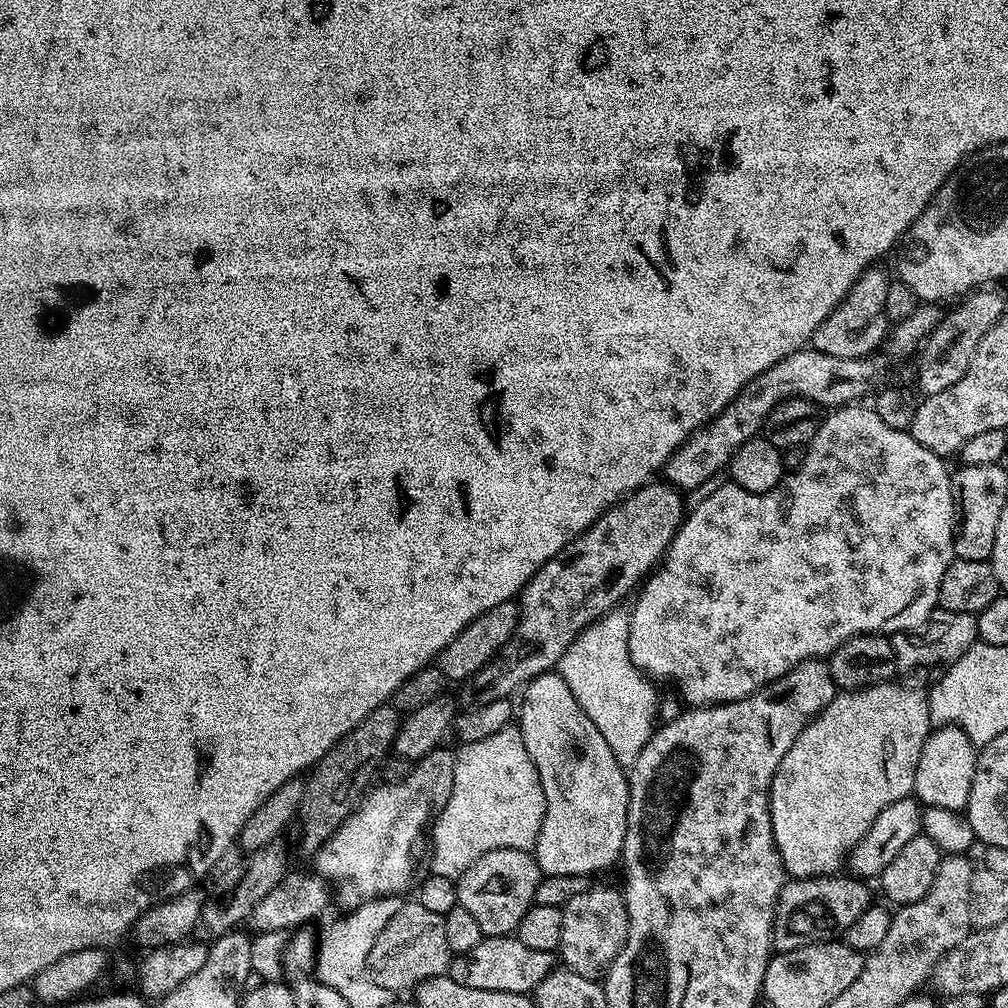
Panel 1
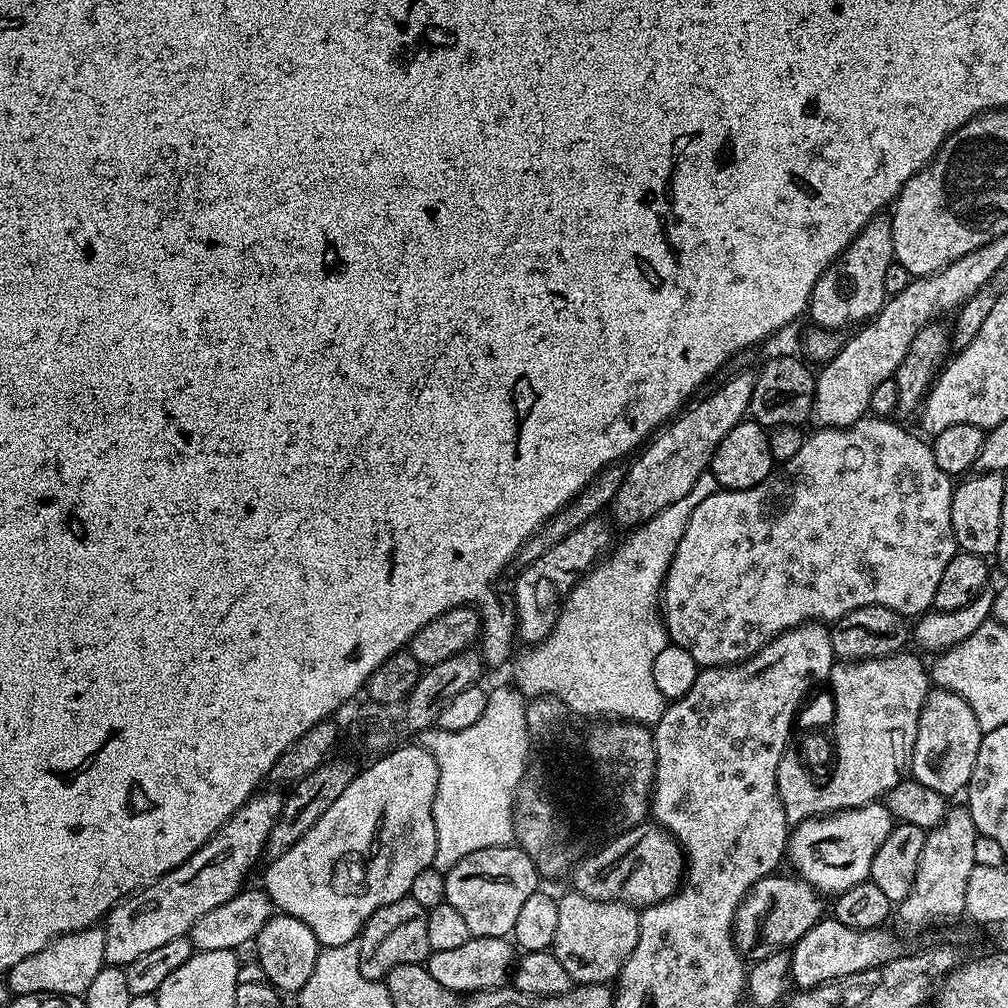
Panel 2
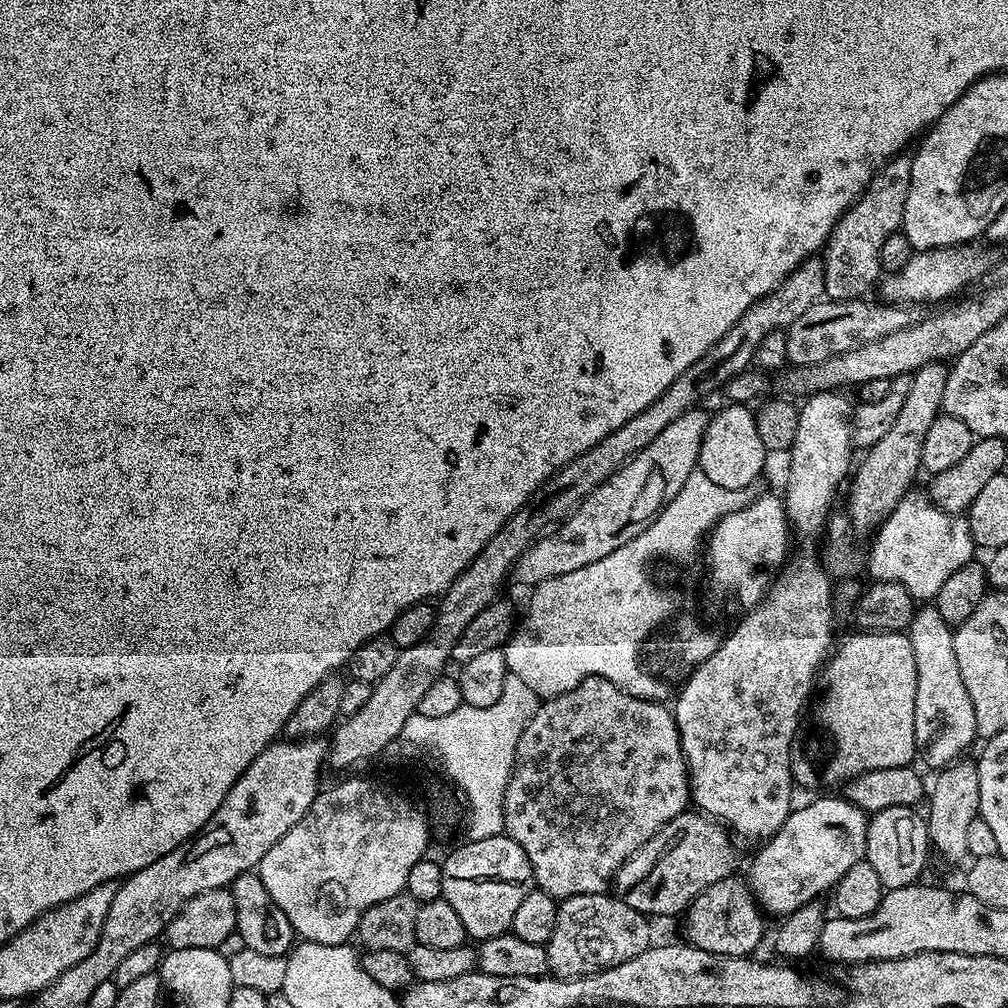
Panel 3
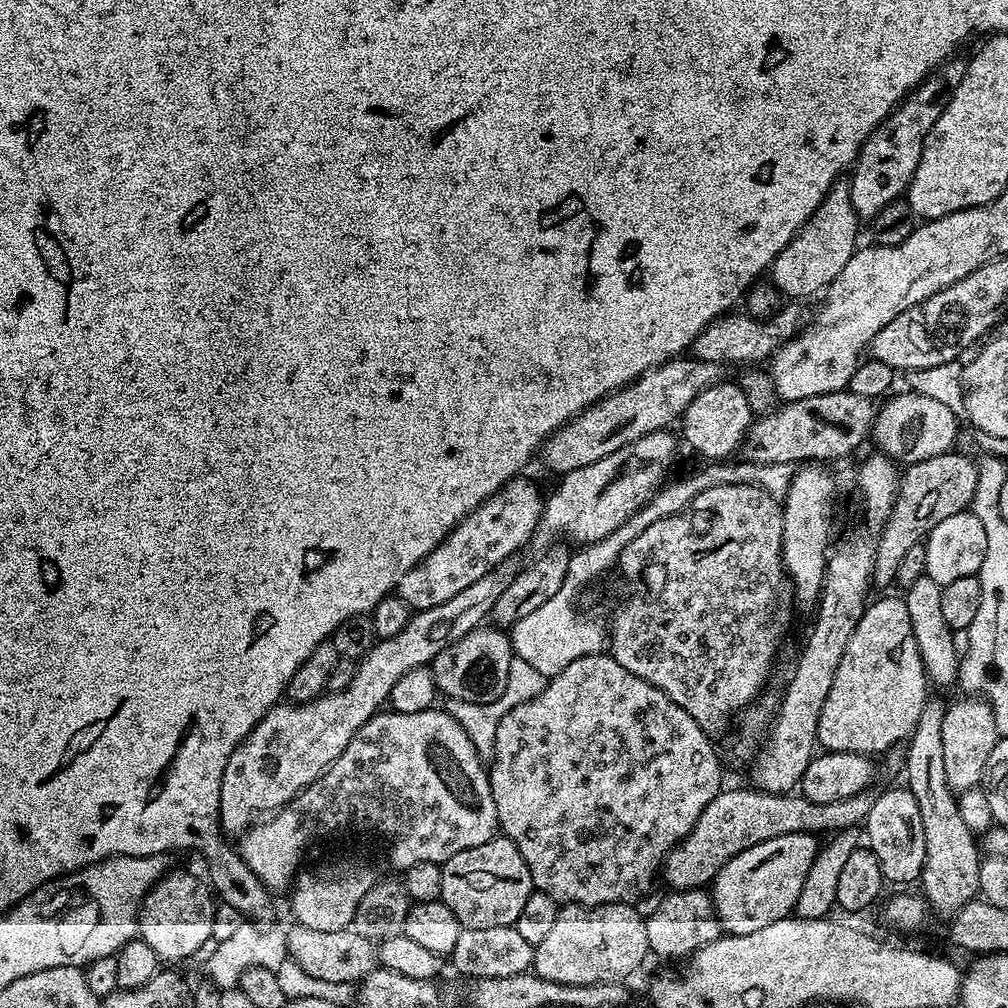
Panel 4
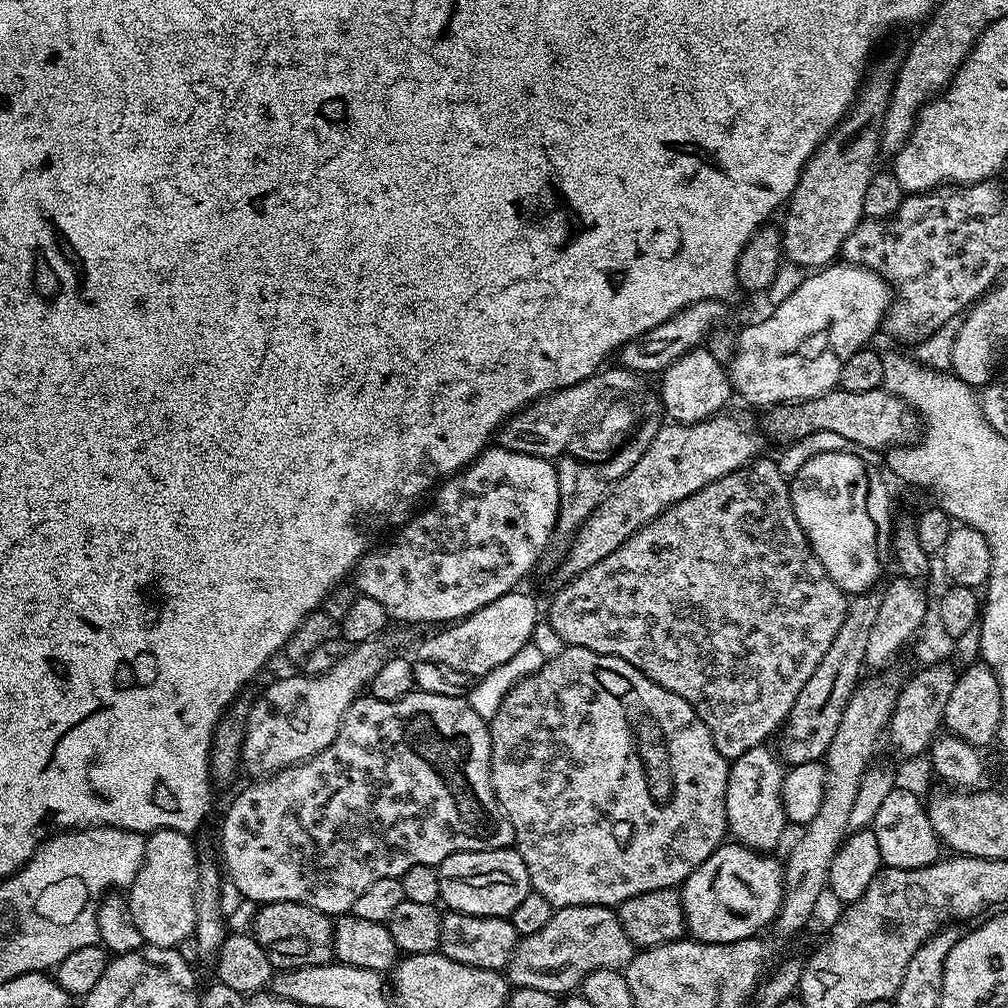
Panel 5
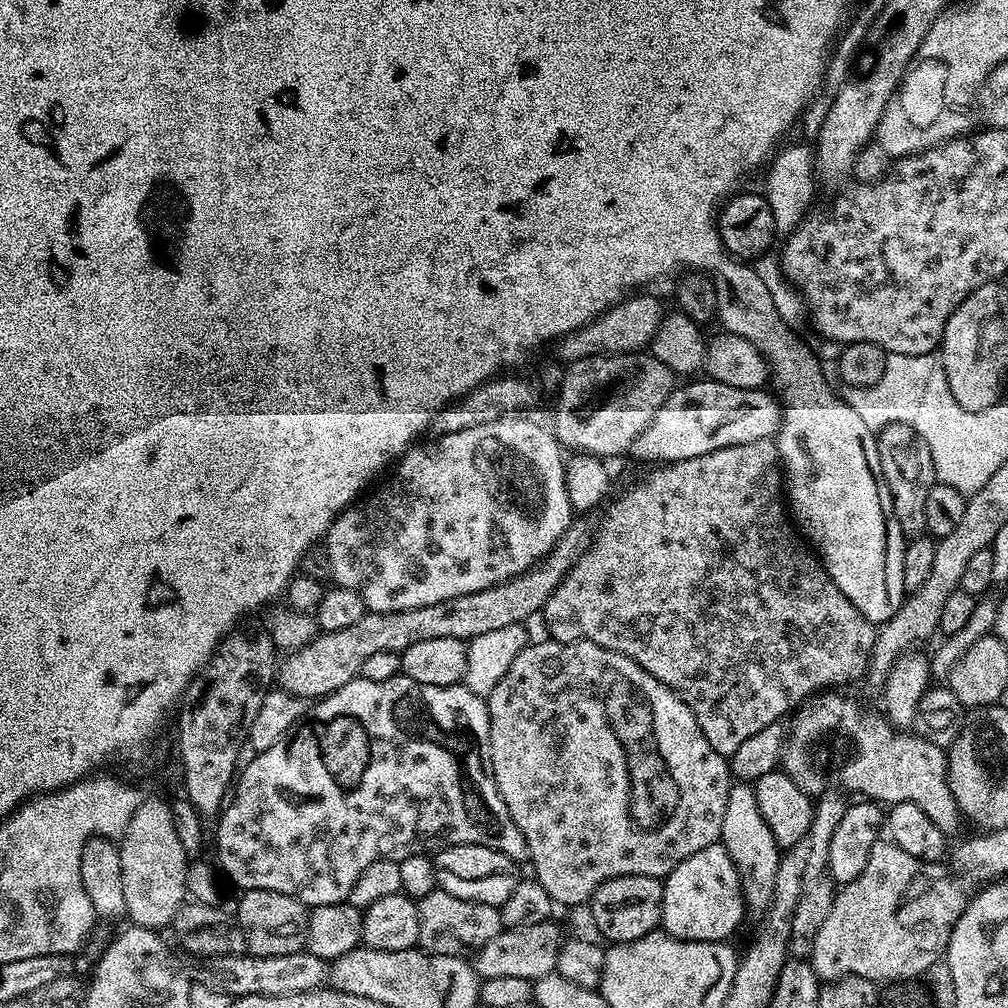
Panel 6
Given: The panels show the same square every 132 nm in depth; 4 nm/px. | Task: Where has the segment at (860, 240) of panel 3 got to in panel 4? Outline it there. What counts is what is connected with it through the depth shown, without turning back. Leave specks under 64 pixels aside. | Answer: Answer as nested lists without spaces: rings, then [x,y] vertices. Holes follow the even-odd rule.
[[[953,58],[939,69],[937,78],[929,78],[923,84],[912,89],[905,100],[900,101],[899,108],[891,112],[877,128],[872,131],[871,138],[862,146],[860,155],[851,169],[848,189],[856,215],[861,218],[874,218],[886,206],[901,199],[907,193],[910,182],[914,178],[914,170],[918,170],[918,162],[922,158],[924,139],[934,130],[934,122],[942,118],[952,90],[957,88],[964,77],[965,61]]]

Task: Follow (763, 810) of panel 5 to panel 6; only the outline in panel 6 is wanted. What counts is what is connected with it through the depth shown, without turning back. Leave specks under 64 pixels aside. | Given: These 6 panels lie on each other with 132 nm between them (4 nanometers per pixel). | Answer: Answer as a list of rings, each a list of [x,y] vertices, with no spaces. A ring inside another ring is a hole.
[[[736,782],[729,787],[719,843],[723,844],[726,854],[730,854],[738,870],[745,909],[751,915],[753,912],[756,918],[763,917],[774,898],[774,881],[778,879],[782,849],[774,838],[766,818],[762,818],[762,810],[758,810],[756,789],[751,783]]]

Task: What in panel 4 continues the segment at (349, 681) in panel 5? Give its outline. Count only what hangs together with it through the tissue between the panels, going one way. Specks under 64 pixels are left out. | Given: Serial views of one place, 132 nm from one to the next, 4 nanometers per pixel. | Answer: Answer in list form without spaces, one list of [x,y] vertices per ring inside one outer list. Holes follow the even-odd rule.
[[[511,559],[500,564],[486,578],[480,578],[478,582],[466,586],[466,590],[454,594],[450,602],[442,602],[442,606],[434,606],[430,610],[409,615],[406,630],[402,630],[402,634],[396,634],[394,638],[385,640],[377,639],[367,655],[357,663],[353,681],[340,692],[329,691],[309,704],[281,702],[270,709],[256,723],[254,730],[250,730],[250,734],[236,747],[234,754],[230,754],[230,762],[226,762],[220,791],[221,829],[225,833],[243,834],[261,818],[285,808],[306,785],[313,784],[335,762],[338,754],[346,750],[350,738],[358,734],[360,727],[388,704],[388,695],[390,690],[394,690],[394,682],[398,682],[398,678],[406,674],[406,670],[431,665],[432,659],[438,653],[449,648],[454,642],[458,642],[458,638],[466,638],[466,634],[481,627],[491,617],[494,602],[498,602],[498,598],[502,598],[502,590],[506,590],[510,582],[514,582],[518,573],[516,563],[515,559]]]

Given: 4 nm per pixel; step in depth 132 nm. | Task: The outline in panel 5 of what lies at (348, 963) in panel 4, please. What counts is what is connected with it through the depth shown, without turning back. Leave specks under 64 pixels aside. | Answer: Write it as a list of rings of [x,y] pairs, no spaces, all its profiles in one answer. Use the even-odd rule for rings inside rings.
[[[270,902],[257,907],[250,932],[265,951],[273,969],[306,968],[333,963],[333,923],[333,917],[298,902]]]

